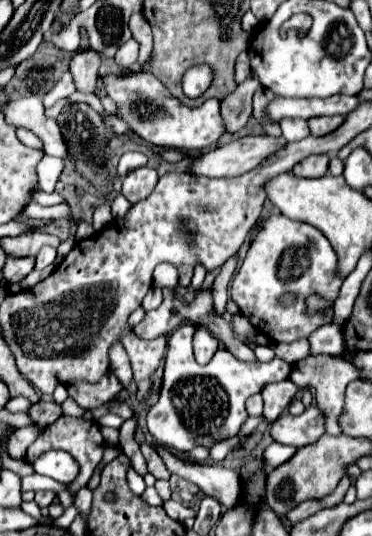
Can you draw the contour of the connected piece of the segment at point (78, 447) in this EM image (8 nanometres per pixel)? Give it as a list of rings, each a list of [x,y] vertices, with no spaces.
[[[62,415],[58,421],[54,421],[52,425],[48,425],[48,429],[44,431],[44,435],[38,437],[38,439],[28,447],[28,451],[26,451],[26,461],[32,465],[44,451],[50,451],[50,449],[64,449],[64,451],[68,451],[68,453],[80,463],[80,475],[78,475],[78,479],[70,485],[70,491],[78,491],[80,487],[84,487],[84,485],[90,481],[90,477],[92,477],[96,465],[102,461],[104,447],[106,447],[106,445],[104,445],[104,439],[102,439],[102,435],[100,435],[100,425],[98,425],[96,421],[82,421],[82,419],[76,419],[76,417],[66,417],[66,415]]]

